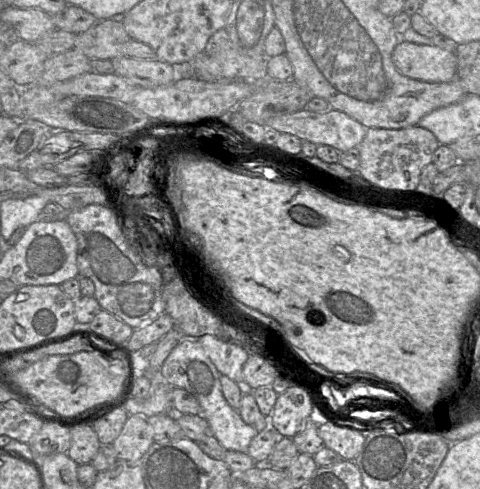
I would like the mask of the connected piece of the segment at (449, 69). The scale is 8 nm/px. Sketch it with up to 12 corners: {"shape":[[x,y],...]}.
{"shape":[[400,40],[396,69],[412,79],[456,78],[455,51]]}

